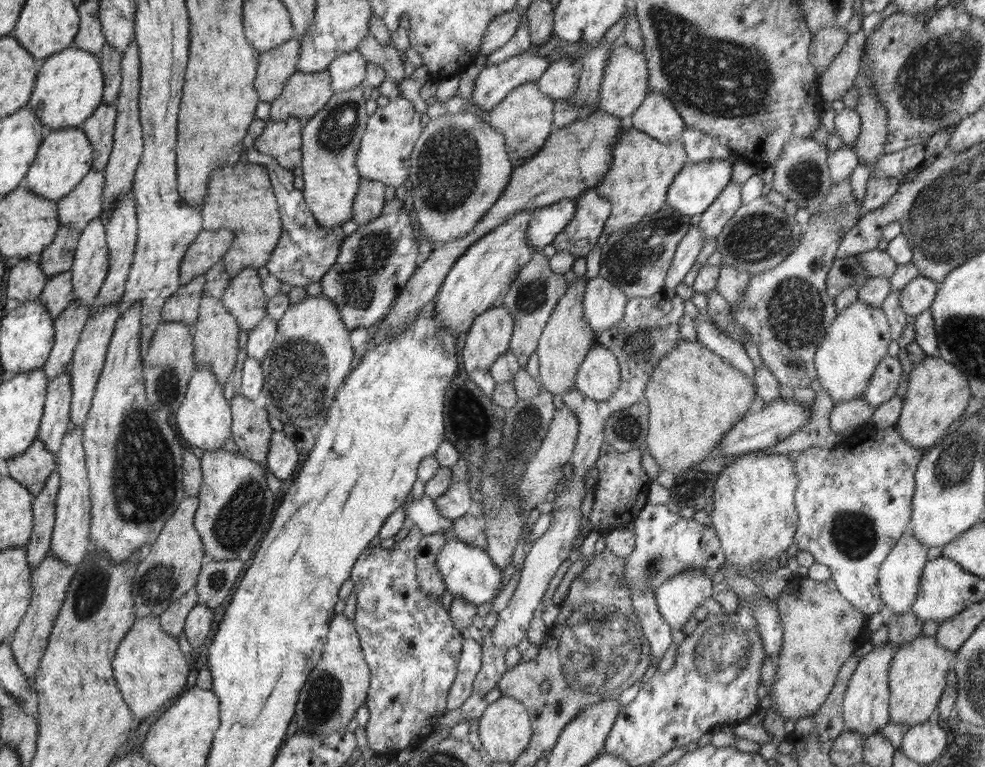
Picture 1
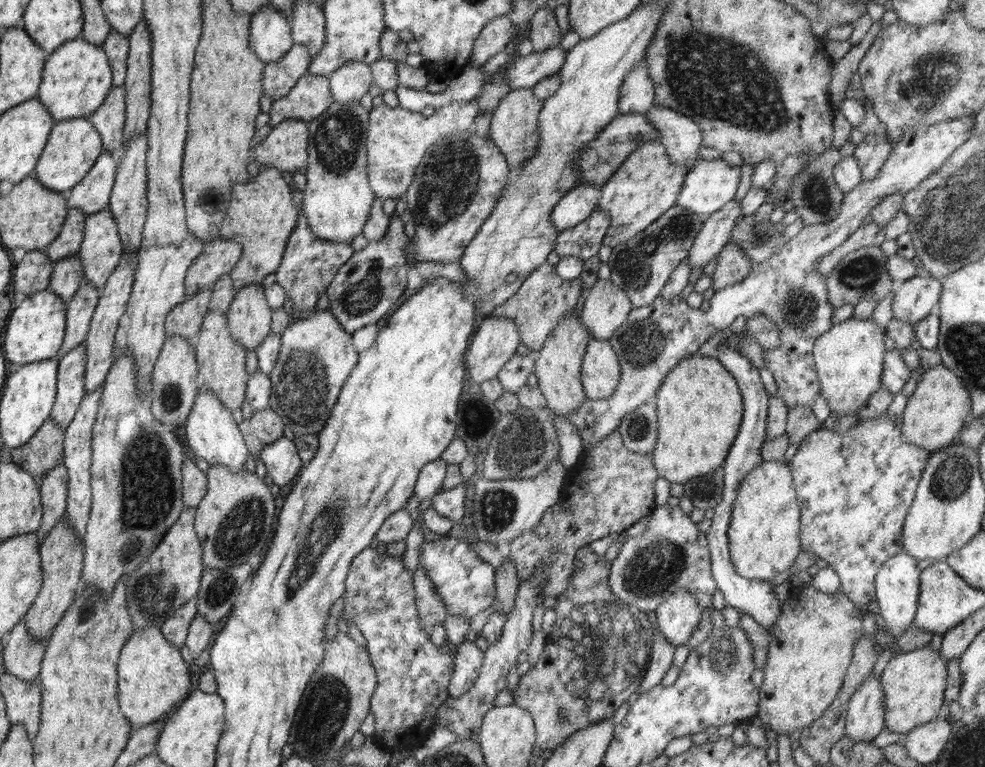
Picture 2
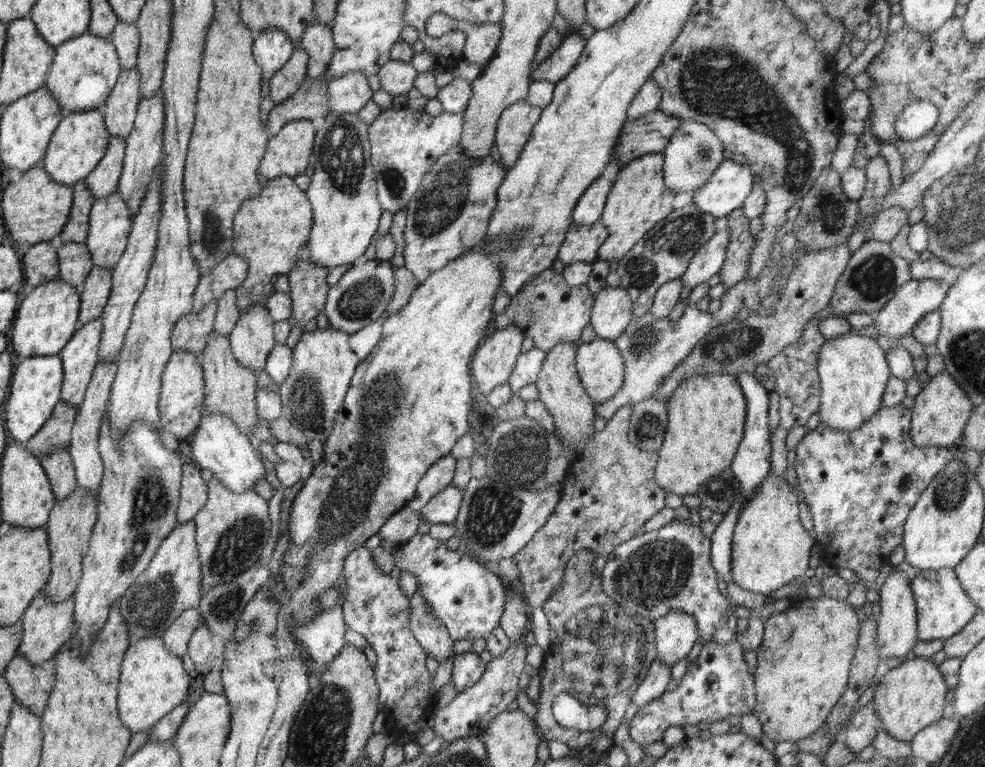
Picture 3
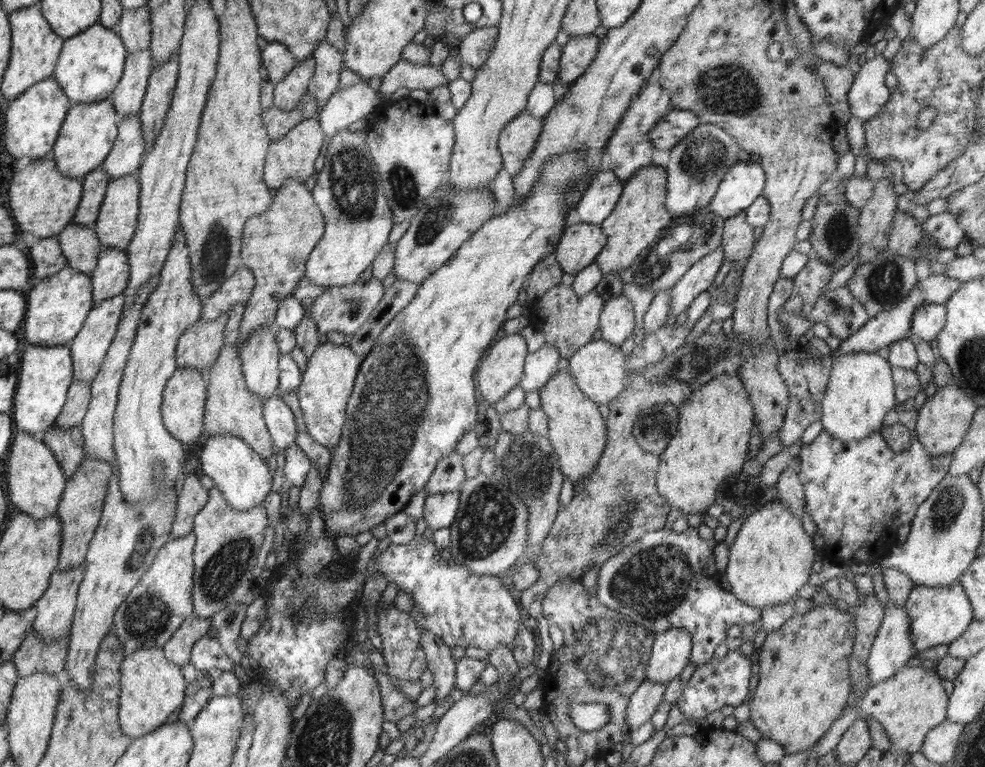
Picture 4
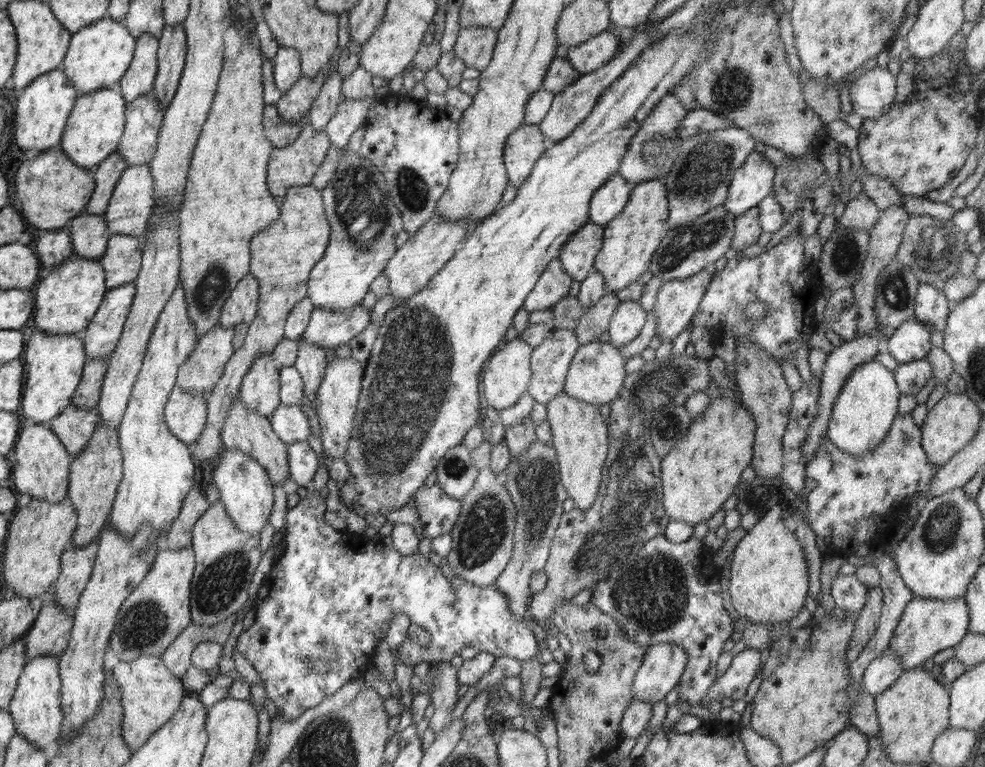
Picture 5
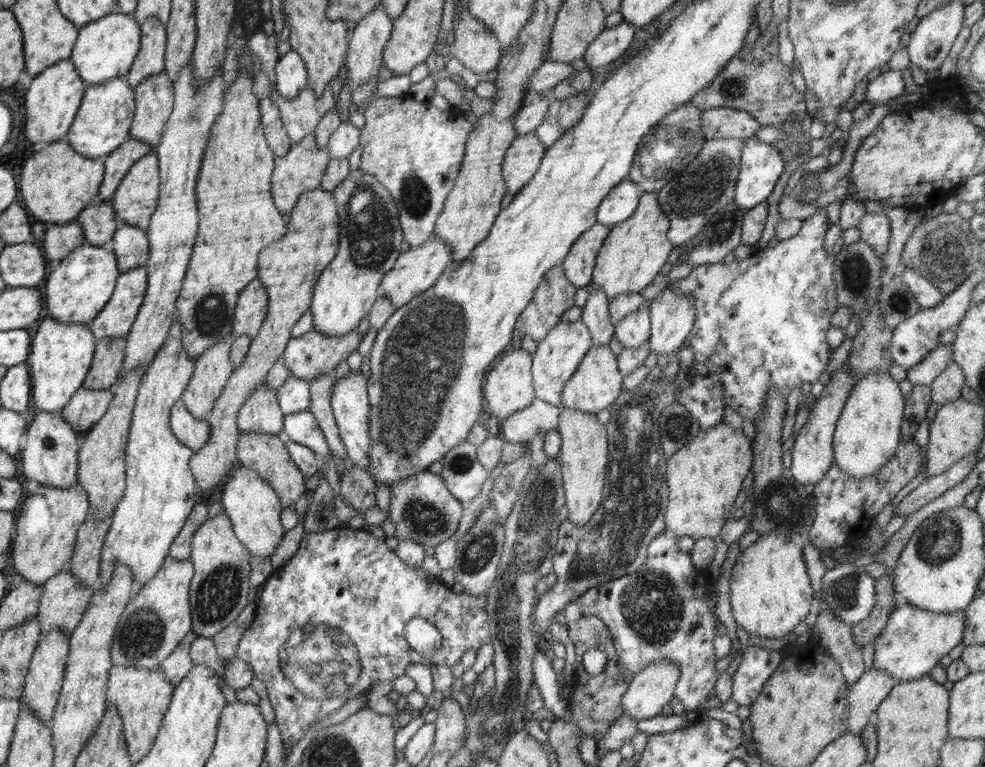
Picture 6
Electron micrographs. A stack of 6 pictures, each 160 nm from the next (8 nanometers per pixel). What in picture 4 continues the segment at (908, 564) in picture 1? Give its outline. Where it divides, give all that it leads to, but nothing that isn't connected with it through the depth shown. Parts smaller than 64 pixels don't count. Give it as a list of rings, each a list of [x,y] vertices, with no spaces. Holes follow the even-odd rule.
[[[885,608],[867,662],[872,684],[893,677],[914,655],[908,614],[903,608]]]

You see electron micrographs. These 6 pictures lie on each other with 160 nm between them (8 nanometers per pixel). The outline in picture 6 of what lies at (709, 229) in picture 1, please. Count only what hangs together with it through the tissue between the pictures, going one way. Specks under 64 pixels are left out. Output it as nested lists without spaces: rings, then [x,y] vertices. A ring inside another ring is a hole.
[[[667,286],[650,302],[649,347],[656,354],[674,354],[691,333],[695,319],[693,300]]]

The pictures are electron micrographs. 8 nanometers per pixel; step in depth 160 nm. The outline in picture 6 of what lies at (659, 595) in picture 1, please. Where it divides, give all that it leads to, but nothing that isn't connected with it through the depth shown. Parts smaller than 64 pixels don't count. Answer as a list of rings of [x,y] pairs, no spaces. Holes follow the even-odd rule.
[[[666,659],[649,662],[632,676],[622,697],[624,714],[636,720],[649,719],[661,713],[675,698],[675,686],[680,678],[679,666]]]

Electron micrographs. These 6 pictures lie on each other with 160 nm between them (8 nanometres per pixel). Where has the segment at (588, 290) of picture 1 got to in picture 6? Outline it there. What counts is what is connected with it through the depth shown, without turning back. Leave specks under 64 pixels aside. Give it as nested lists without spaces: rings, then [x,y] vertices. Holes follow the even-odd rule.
[[[642,307],[628,313],[615,325],[616,340],[623,348],[633,349],[641,347],[651,335],[651,320],[649,307]]]

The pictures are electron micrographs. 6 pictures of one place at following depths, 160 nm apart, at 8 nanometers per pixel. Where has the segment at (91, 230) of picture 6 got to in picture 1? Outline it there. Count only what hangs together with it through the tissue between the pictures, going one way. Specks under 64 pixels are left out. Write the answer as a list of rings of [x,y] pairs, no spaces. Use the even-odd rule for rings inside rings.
[[[72,270],[49,277],[42,294],[37,298],[49,311],[52,318],[58,315],[75,300],[72,296]]]

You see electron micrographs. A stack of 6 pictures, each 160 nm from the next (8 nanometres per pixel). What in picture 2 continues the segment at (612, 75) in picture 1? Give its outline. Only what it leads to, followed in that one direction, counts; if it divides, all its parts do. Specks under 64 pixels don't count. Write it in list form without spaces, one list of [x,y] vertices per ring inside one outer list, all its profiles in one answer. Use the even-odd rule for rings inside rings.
[[[645,60],[634,67],[623,80],[618,111],[624,114],[646,114],[654,105],[654,81],[649,77]]]

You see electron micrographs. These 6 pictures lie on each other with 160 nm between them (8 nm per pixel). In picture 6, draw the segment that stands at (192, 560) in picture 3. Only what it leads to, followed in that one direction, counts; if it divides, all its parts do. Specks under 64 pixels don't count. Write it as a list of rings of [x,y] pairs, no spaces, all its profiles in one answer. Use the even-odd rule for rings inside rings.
[[[168,555],[161,569],[132,595],[121,614],[111,644],[111,661],[116,666],[156,669],[178,643],[191,631],[189,584],[193,579],[192,561],[176,560]]]

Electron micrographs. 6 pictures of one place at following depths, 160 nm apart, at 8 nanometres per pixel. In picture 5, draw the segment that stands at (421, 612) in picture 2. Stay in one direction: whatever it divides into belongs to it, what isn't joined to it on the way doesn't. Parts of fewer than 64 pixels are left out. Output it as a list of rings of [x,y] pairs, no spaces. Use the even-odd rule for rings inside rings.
[[[442,661],[432,666],[437,670],[437,675],[433,683],[429,685],[432,690],[429,696],[435,708],[429,724],[437,735],[454,720],[452,711],[459,702],[457,693],[459,682],[457,681],[457,669],[449,662]]]

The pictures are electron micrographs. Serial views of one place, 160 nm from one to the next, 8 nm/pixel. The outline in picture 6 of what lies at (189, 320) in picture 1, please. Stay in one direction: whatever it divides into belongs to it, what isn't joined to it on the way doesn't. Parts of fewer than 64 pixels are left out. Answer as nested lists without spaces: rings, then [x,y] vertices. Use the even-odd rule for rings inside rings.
[[[232,335],[224,337],[221,341],[215,342],[200,357],[194,360],[194,372],[188,381],[186,390],[184,390],[181,396],[185,407],[194,418],[203,421],[208,420],[210,411],[214,406],[214,401],[220,396],[222,389],[226,386],[228,378],[230,378],[234,369],[230,360],[230,349],[233,341],[234,337]]]

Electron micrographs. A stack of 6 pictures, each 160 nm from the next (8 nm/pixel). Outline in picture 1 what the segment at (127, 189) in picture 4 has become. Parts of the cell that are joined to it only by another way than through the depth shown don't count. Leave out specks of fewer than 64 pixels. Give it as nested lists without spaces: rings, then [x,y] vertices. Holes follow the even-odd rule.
[[[100,217],[91,220],[81,230],[75,250],[72,273],[72,296],[91,305],[110,268],[105,224]]]

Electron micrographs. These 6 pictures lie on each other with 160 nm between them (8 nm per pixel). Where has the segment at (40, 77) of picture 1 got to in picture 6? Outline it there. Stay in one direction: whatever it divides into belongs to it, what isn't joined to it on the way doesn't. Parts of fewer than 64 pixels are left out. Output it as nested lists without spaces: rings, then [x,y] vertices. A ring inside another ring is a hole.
[[[111,13],[79,28],[70,60],[86,86],[102,84],[112,78],[123,77],[130,70],[140,50],[140,25],[130,15]]]

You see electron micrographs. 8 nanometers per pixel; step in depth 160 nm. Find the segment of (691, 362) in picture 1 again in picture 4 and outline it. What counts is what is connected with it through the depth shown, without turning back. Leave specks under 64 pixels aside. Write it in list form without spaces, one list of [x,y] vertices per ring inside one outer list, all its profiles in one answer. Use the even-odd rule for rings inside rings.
[[[728,374],[716,376],[691,392],[678,409],[678,430],[659,455],[657,490],[668,506],[682,510],[682,514],[702,514],[716,502],[718,486],[742,472],[755,412],[742,381]]]

